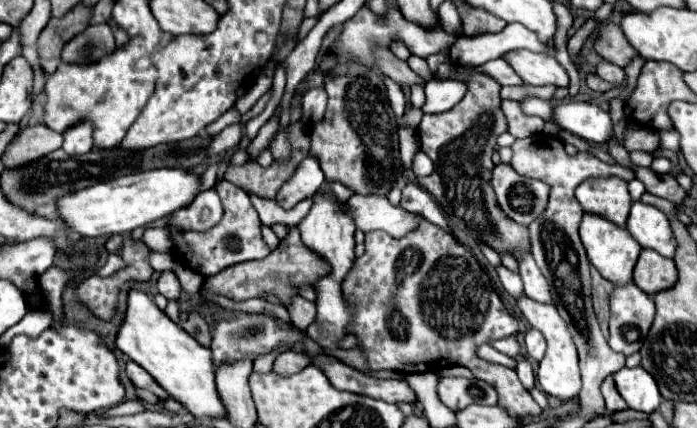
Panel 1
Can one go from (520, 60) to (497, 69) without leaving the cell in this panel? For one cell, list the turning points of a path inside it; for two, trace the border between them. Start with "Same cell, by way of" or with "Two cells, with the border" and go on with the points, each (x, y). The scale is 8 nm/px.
Two cells, with the border (502, 58), (504, 61), (507, 61), (507, 64), (511, 65), (515, 74), (518, 74), (519, 78), (524, 80), (524, 86)

